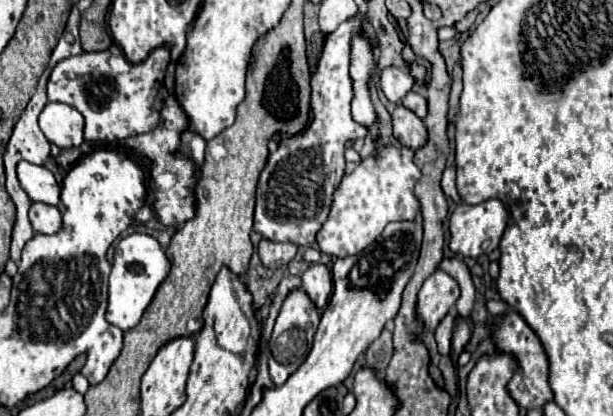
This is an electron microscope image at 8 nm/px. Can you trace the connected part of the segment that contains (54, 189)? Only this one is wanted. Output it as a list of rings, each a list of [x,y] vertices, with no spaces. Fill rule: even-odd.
[[[19,162],[17,178],[33,202],[45,202],[53,206],[59,204],[59,184],[53,172],[47,170],[45,166],[37,166],[31,162]]]

